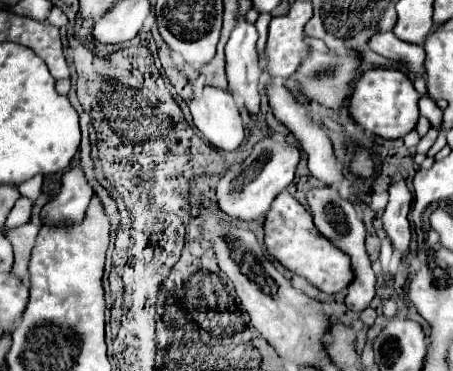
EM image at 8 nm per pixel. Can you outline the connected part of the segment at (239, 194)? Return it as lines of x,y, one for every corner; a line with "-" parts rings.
266,137
254,145
252,155
242,165
232,165
222,173
216,185
216,205
222,213
240,221
254,221
268,213
274,197
286,189
292,179
300,159
300,151
288,141
274,141
274,137

